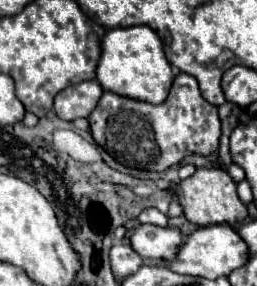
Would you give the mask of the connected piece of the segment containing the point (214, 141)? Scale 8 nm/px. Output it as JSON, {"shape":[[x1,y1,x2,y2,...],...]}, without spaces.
{"shape":[[183,72,175,76,167,100,157,106,133,98,123,98,113,92,103,92,97,108,89,116,89,124,95,142,103,146,117,162,155,172,163,172,179,164,189,154,213,154,221,136,217,106,209,104,201,96,197,80]]}

